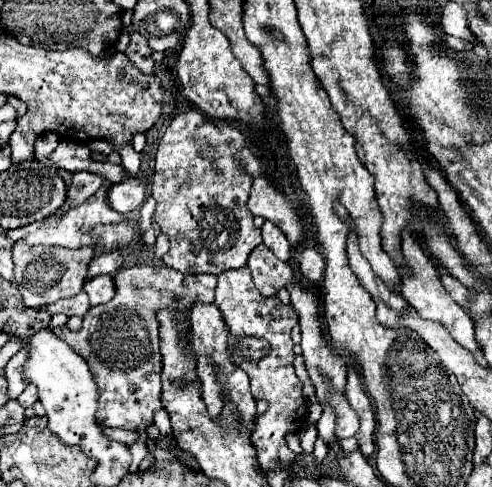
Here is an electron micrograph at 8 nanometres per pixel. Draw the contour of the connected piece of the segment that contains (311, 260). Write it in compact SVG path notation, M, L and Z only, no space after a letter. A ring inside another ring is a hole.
M303 249L299 267L303 277L307 277L309 281L319 281L325 273L325 259L315 249Z

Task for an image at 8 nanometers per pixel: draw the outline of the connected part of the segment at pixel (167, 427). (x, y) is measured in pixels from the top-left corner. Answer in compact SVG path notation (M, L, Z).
M165 409L155 411L155 419L153 423L157 425L157 429L161 431L161 435L171 435L171 423L169 423L169 413Z

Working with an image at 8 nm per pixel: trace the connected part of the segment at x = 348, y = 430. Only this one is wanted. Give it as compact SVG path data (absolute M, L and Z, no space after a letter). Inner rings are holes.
M335 393L333 395L333 401L338 405L335 405L335 411L339 411L339 417L337 417L337 437L339 439L345 439L345 437L353 437L359 429L359 415L351 409L345 395L339 395Z

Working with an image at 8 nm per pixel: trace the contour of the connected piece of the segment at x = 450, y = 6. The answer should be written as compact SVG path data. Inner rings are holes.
M445 3L441 9L441 27L447 35L461 37L465 41L473 41L473 33L467 27L467 15L461 3Z

